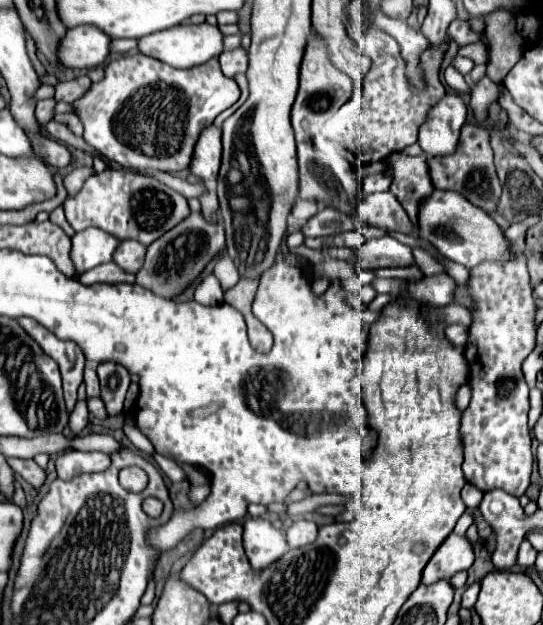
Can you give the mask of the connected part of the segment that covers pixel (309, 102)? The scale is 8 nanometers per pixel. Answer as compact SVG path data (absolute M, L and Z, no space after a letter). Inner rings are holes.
M312 34L308 44L306 44L306 50L304 50L304 58L302 58L302 66L300 66L300 88L298 88L296 102L292 106L292 110L294 110L292 120L300 128L300 130L294 130L296 140L298 142L312 140L312 136L314 136L314 128L312 128L314 112L328 112L332 108L334 110L340 108L342 104L346 104L352 98L352 88L354 88L352 80L330 64L324 42L316 34Z

